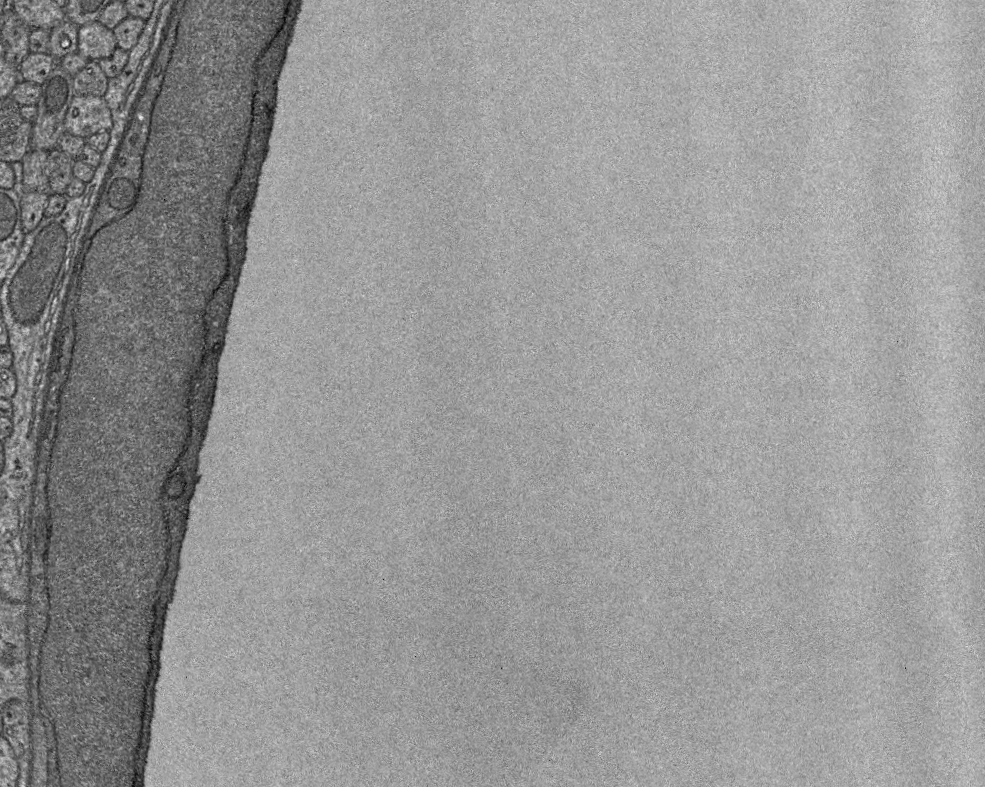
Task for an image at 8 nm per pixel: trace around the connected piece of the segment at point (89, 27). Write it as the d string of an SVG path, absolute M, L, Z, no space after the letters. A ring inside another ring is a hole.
M99 21L79 26L77 51L90 61L111 56L116 47L113 30Z

